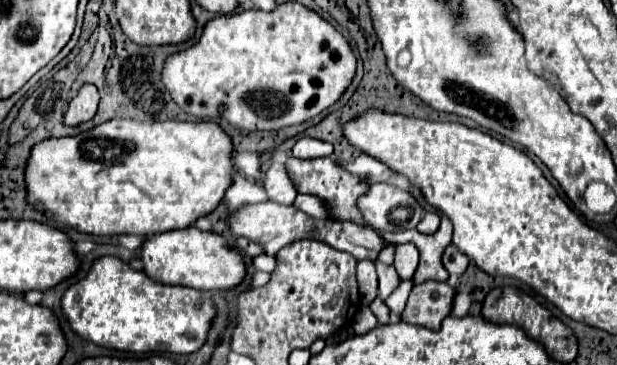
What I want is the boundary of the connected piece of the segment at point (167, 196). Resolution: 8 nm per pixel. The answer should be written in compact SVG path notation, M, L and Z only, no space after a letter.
M111 119L77 137L47 139L33 147L27 161L29 203L59 225L89 235L157 235L185 229L199 217L217 209L233 183L233 143L229 135L211 121L143 123Z

